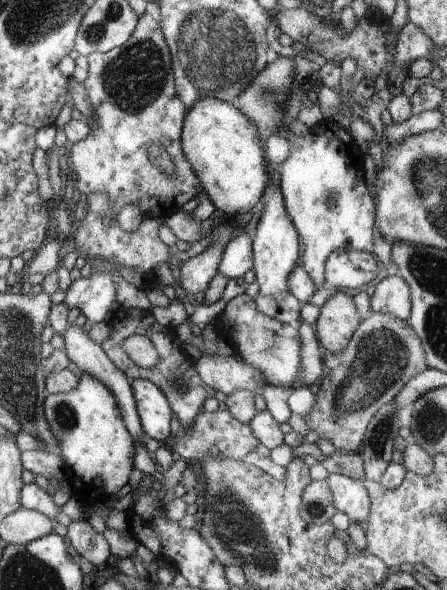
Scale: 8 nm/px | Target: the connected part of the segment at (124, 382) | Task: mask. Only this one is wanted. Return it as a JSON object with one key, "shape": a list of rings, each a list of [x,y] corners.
{"shape":[[[79,320],[77,323],[73,323],[72,325],[68,324],[64,335],[64,342],[66,343],[66,355],[70,357],[70,362],[72,364],[71,368],[76,370],[79,373],[86,373],[86,375],[94,375],[97,379],[100,379],[102,383],[106,385],[114,393],[114,396],[117,399],[117,404],[121,409],[121,415],[124,417],[125,425],[129,428],[129,431],[132,433],[134,437],[134,443],[140,443],[142,439],[144,439],[144,447],[146,447],[145,443],[145,429],[142,428],[140,424],[140,419],[137,413],[137,404],[136,399],[134,398],[134,393],[132,392],[132,385],[130,385],[130,380],[128,377],[110,361],[110,357],[104,353],[104,349],[102,349],[101,345],[98,343],[94,343],[92,339],[90,339],[90,335],[88,335],[88,331],[84,331],[82,326],[82,320]]]}

